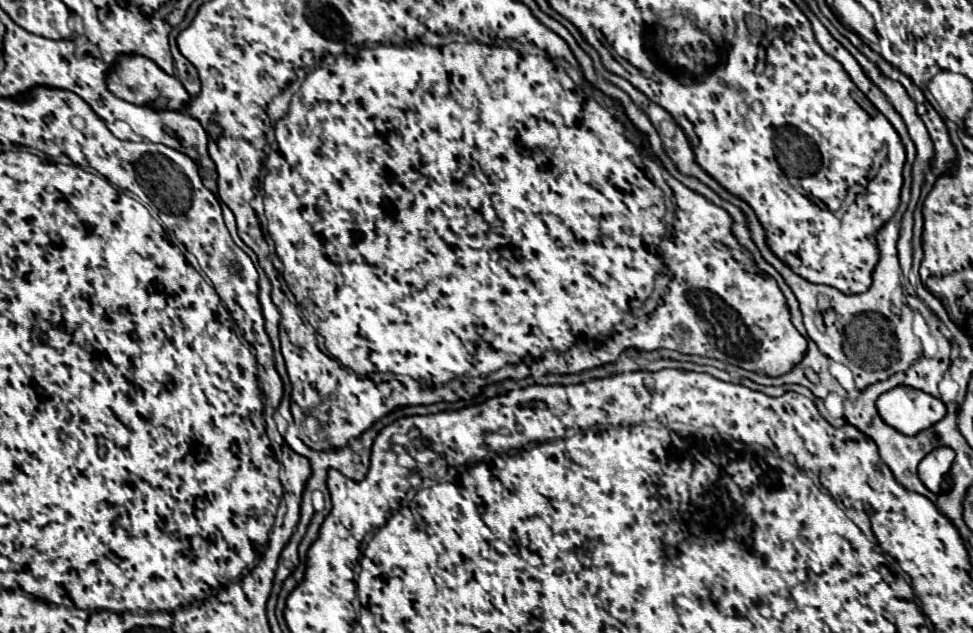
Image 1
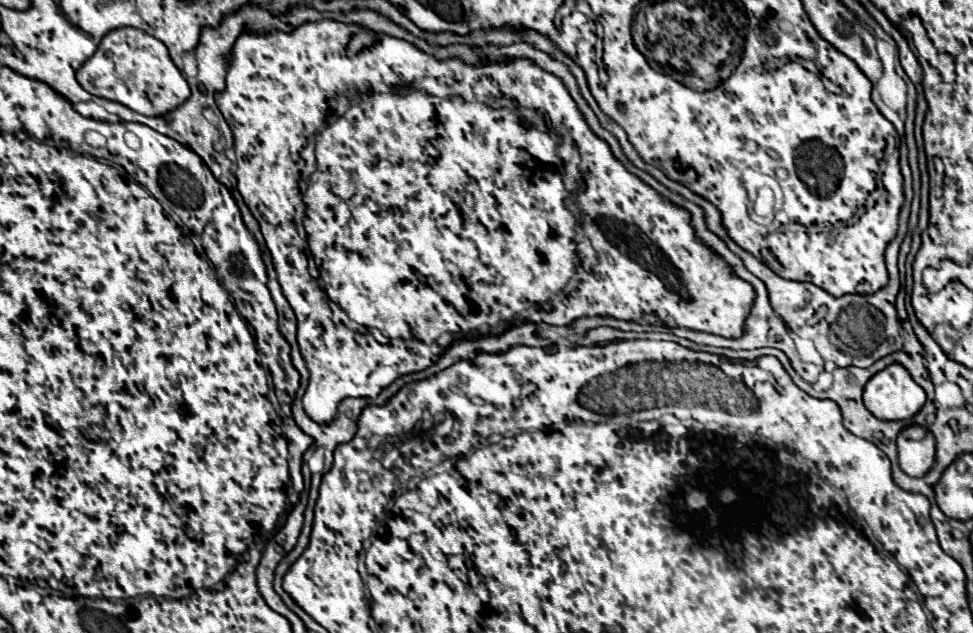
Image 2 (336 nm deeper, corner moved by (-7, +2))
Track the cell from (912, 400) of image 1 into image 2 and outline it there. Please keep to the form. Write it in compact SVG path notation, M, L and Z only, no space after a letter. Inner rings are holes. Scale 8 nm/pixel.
M892 363L868 379L862 401L878 419L904 421L922 409L926 393L902 365Z

